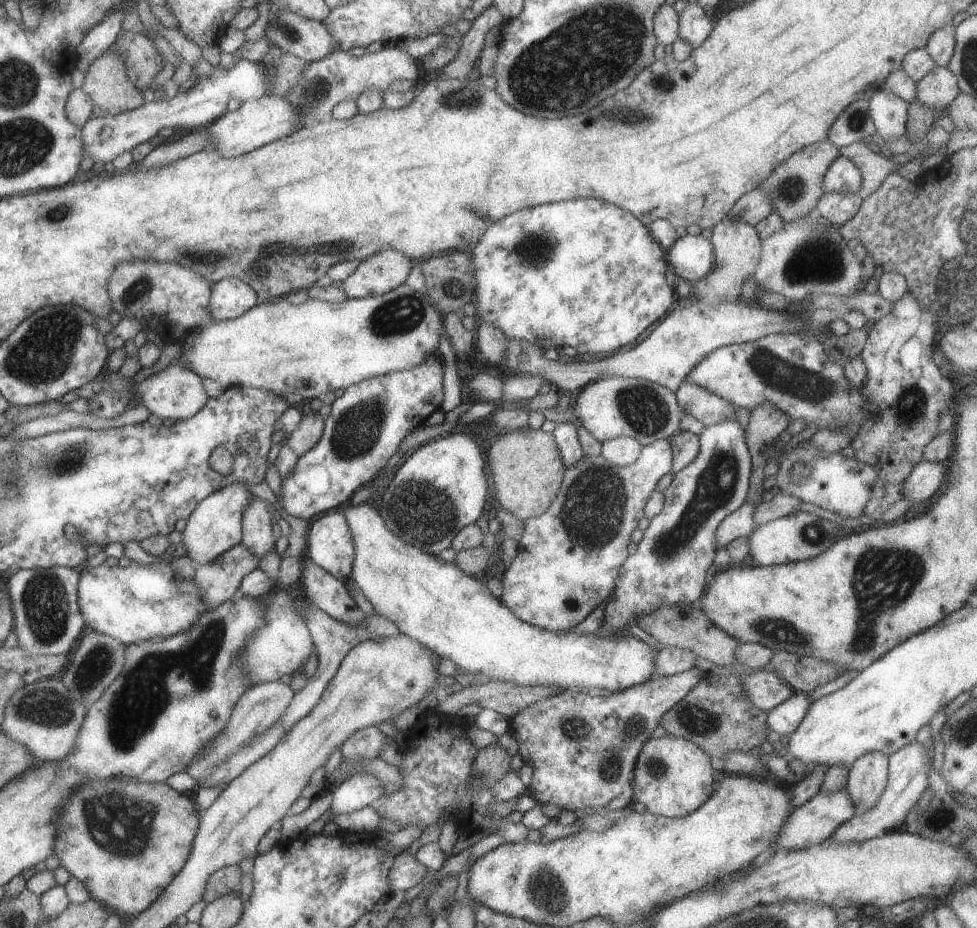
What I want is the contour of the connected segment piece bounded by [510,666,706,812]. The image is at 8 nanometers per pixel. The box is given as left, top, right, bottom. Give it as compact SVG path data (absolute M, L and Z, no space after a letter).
M696 666L676 675L669 676L656 676L652 680L648 680L646 684L636 684L628 689L623 689L622 692L616 692L610 694L608 698L600 696L590 696L586 692L577 692L576 690L566 689L561 691L555 696L550 696L550 698L542 698L538 702L532 702L530 706L522 708L520 712L516 712L511 719L511 731L510 734L516 739L518 745L520 746L519 755L522 757L524 763L529 764L534 771L534 776L528 788L530 790L530 797L534 799L539 805L542 804L554 804L558 808L564 808L568 811L580 810L580 808L586 808L588 811L591 808L598 808L598 806L608 805L614 798L618 798L620 794L624 791L626 784L632 784L634 779L634 770L636 767L636 762L638 761L638 756L646 744L647 741L651 739L651 733L660 725L662 716L666 714L674 704L677 704L700 680L706 676L700 668Z

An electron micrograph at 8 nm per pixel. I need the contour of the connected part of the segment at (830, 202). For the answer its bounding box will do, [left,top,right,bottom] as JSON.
[818,192,863,226]

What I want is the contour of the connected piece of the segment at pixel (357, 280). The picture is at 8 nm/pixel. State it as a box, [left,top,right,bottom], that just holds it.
[342,248,413,299]

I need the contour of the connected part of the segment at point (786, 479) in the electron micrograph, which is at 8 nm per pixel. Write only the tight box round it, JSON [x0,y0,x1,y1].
[777,439,878,518]

